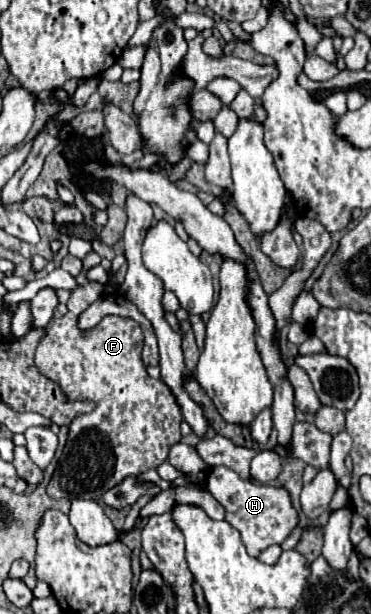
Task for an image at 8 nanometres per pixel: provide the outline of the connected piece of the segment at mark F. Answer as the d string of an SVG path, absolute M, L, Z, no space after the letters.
M95 251L85 255L83 269L75 277L79 287L71 291L71 297L67 301L67 313L61 319L51 319L47 323L45 335L41 337L35 351L35 367L39 369L39 373L55 381L69 401L73 401L73 391L81 391L81 399L91 399L97 405L93 413L75 417L73 423L69 425L67 445L47 485L47 493L53 499L67 497L67 499L97 501L103 497L103 493L119 485L125 477L139 475L159 467L163 461L167 461L171 445L181 441L181 431L179 431L179 425L183 421L181 409L171 389L161 379L151 379L141 361L141 345L143 345L141 327L133 319L123 319L123 317L105 317L89 331L81 331L77 327L79 315L86 310L86 304L96 301L104 293L103 284L87 279L87 271L99 263L101 263L101 257Z

